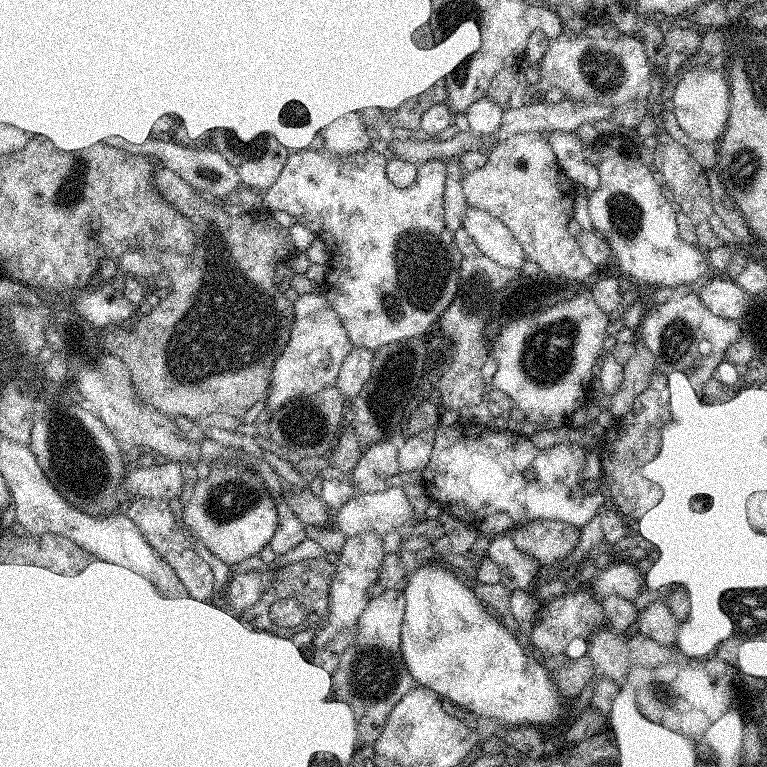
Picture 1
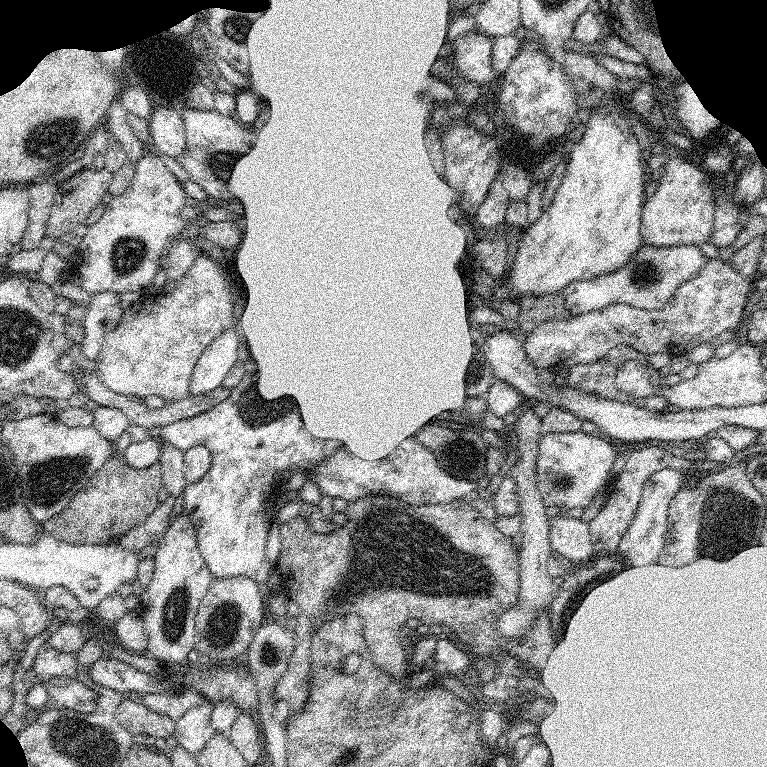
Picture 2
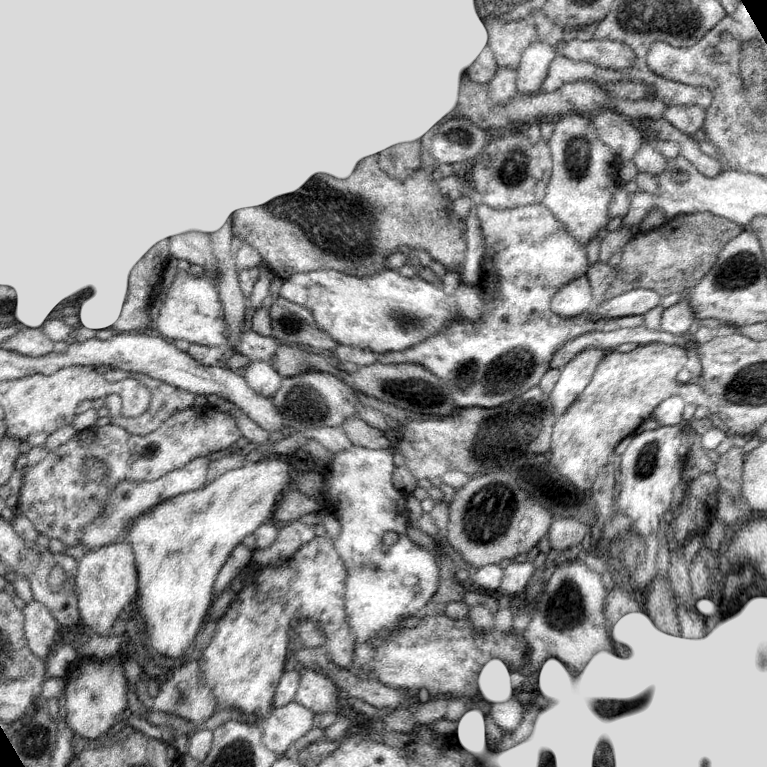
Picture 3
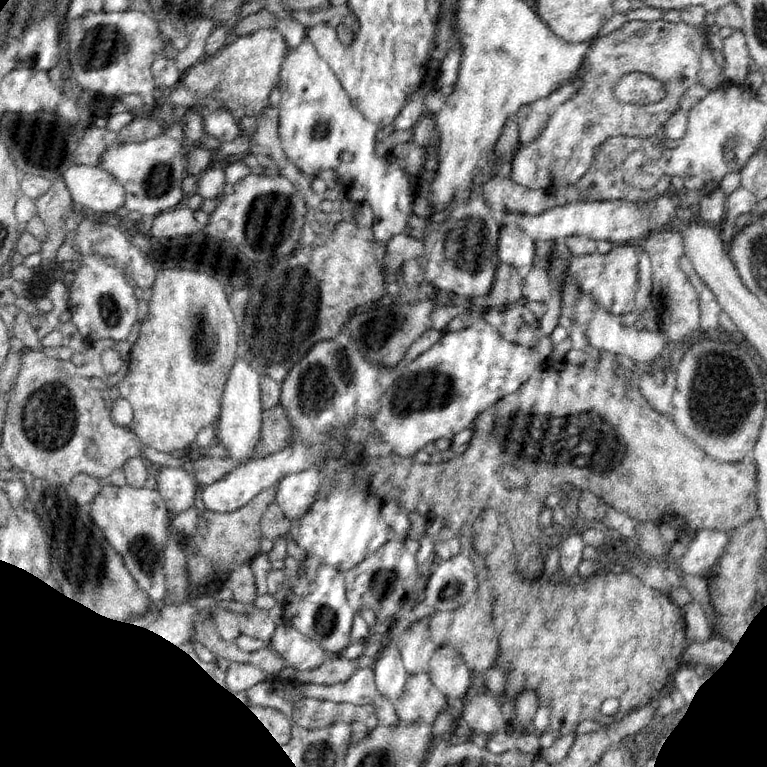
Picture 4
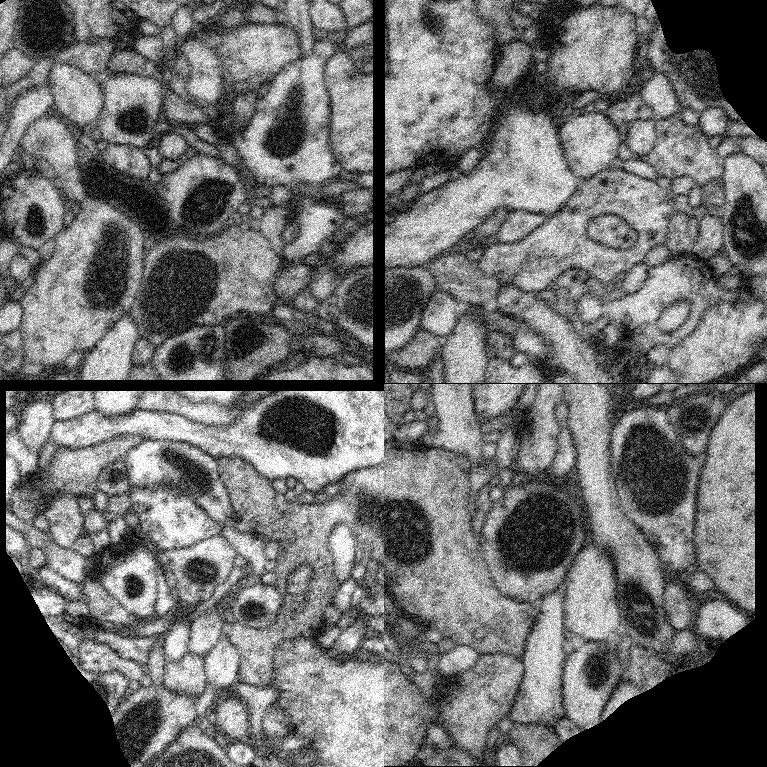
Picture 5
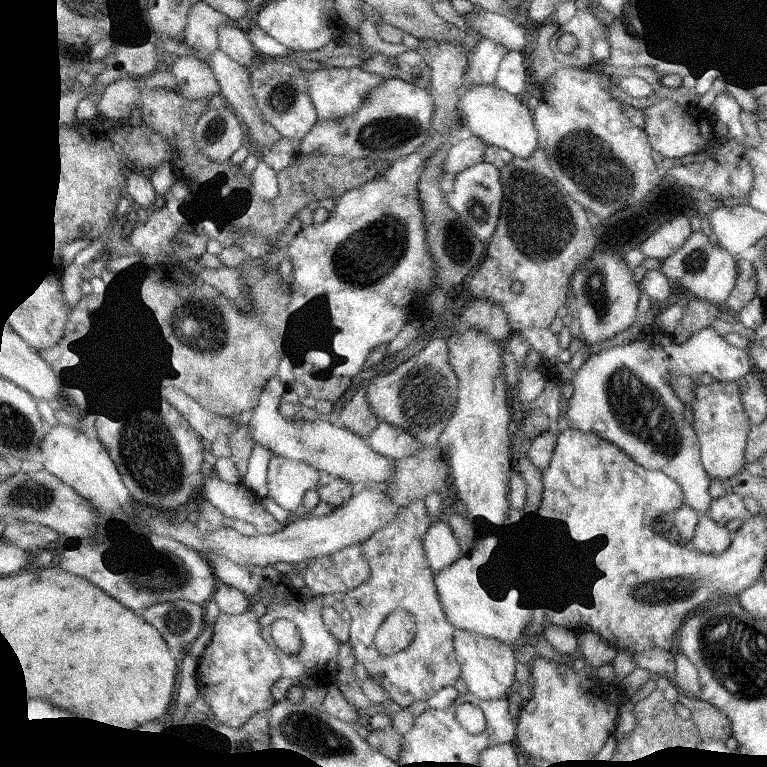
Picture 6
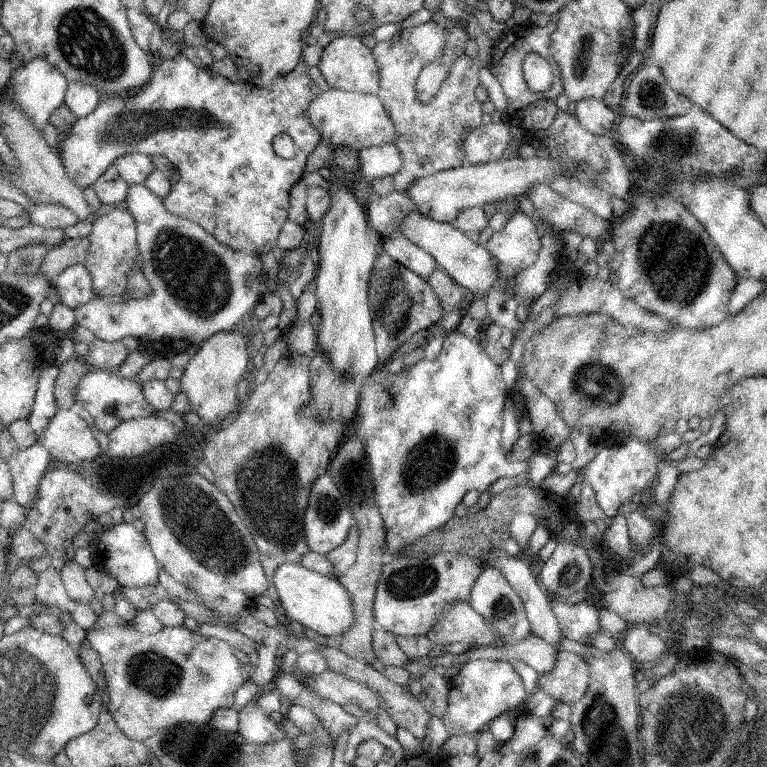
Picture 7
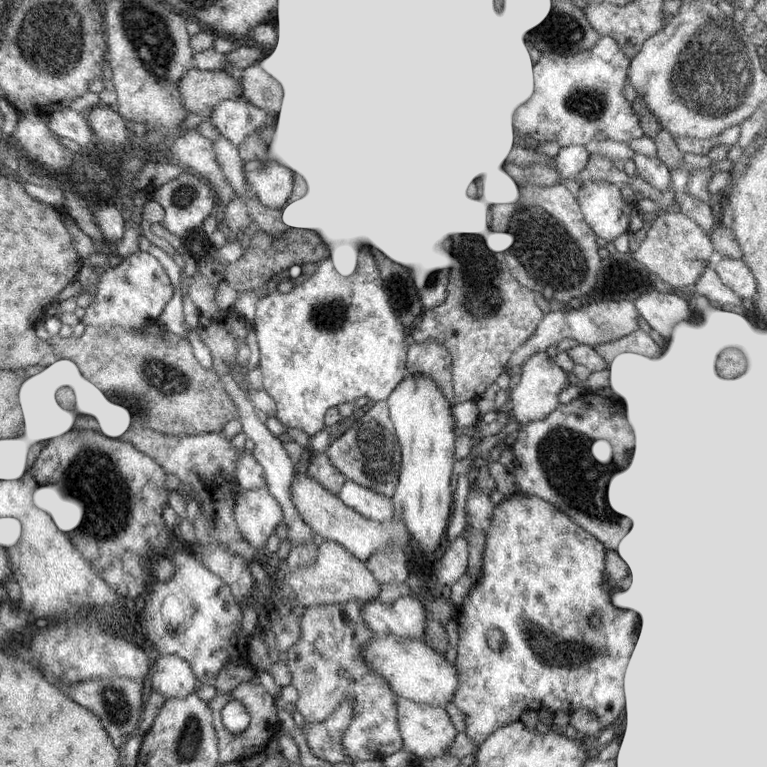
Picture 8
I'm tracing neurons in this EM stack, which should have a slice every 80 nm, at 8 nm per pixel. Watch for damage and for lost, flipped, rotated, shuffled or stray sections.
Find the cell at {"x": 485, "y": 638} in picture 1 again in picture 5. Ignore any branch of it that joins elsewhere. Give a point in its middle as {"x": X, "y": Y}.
{"x": 525, "y": 170}

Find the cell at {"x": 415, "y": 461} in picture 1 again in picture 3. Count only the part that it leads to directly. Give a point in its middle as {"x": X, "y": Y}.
{"x": 360, "y": 433}

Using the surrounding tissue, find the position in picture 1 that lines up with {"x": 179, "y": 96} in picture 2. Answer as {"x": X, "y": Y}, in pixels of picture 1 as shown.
{"x": 748, "y": 326}

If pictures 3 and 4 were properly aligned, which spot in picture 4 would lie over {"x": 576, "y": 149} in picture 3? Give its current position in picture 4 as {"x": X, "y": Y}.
{"x": 328, "y": 623}

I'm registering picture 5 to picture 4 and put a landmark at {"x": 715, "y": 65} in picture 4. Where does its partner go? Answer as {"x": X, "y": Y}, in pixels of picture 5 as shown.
{"x": 686, "y": 237}

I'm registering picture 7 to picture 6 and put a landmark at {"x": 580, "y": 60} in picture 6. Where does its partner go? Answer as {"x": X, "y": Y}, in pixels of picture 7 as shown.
{"x": 227, "y": 644}

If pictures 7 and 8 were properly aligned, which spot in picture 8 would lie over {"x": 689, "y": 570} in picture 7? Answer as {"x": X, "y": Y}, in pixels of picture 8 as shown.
{"x": 58, "y": 193}

